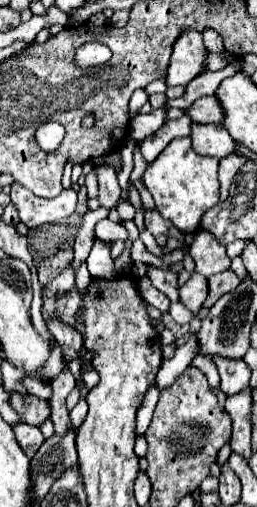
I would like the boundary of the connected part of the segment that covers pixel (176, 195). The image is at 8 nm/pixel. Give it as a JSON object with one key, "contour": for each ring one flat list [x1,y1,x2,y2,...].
{"contour":[[189,136,173,140,155,162,151,162,143,174,143,182,151,192,155,206,159,208,161,216,171,220,175,228,181,232,197,232,201,216,219,204,219,180,217,180,217,158,199,156,191,148]]}

